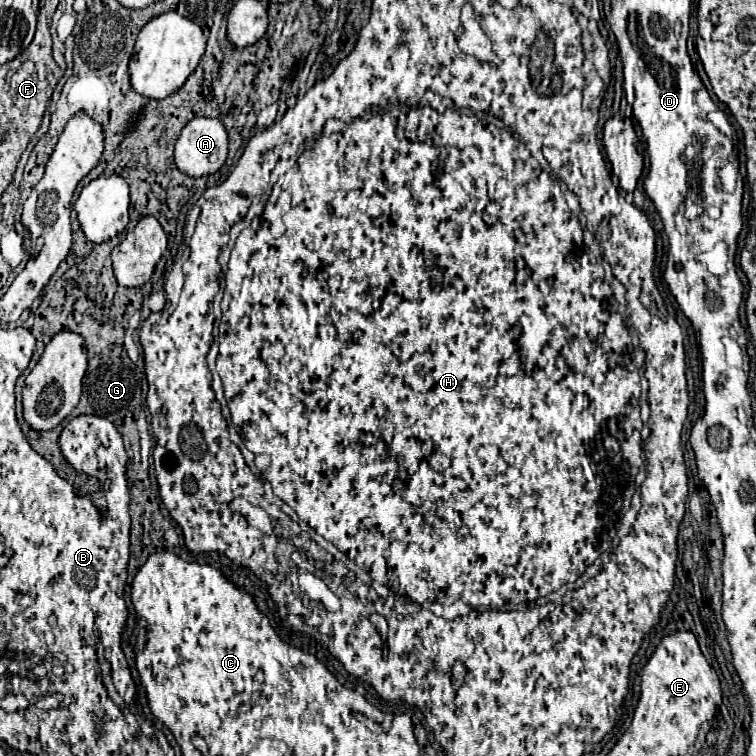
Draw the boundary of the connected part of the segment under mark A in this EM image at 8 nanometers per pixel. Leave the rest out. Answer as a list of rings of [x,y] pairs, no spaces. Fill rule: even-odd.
[[[193,118],[179,134],[175,144],[175,164],[183,174],[207,176],[217,172],[227,158],[227,132],[217,118]]]

